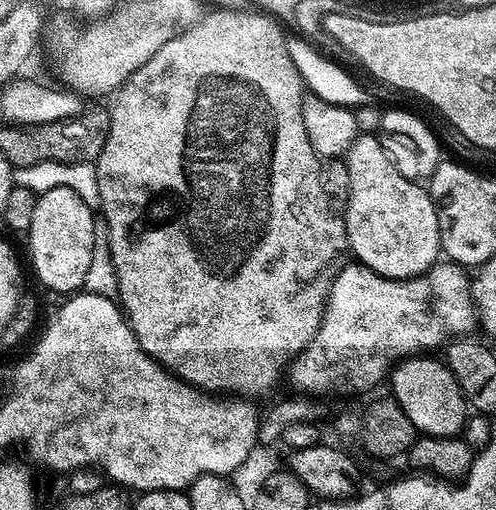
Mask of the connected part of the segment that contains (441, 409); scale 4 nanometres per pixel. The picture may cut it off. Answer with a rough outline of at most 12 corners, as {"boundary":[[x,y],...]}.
{"boundary":[[444,359],[392,369],[391,396],[418,433],[457,436],[465,396]]}

